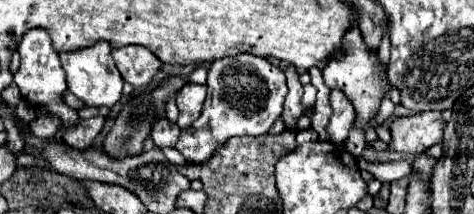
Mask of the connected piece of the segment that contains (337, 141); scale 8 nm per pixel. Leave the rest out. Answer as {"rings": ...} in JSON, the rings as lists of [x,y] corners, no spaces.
{"rings":[[[342,91],[330,93],[330,105],[332,105],[334,113],[332,113],[330,123],[326,127],[328,139],[330,139],[330,143],[342,147],[350,135],[352,125],[354,125],[354,107],[346,99],[346,95],[342,95]]]}

